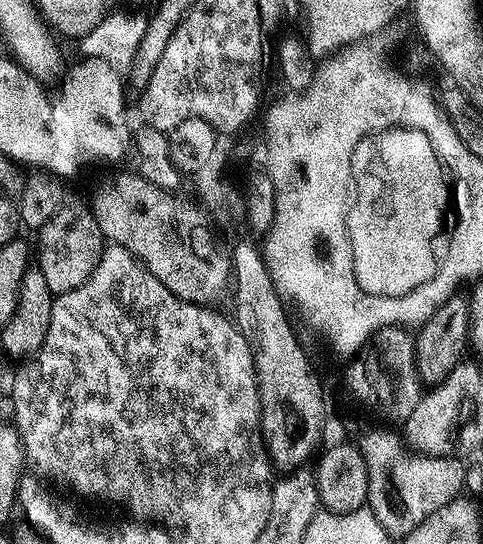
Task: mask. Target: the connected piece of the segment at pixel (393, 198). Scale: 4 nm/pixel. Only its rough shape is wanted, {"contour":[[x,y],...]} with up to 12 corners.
{"contour":[[423,133],[353,150],[355,277],[372,295],[435,274],[451,199]]}

